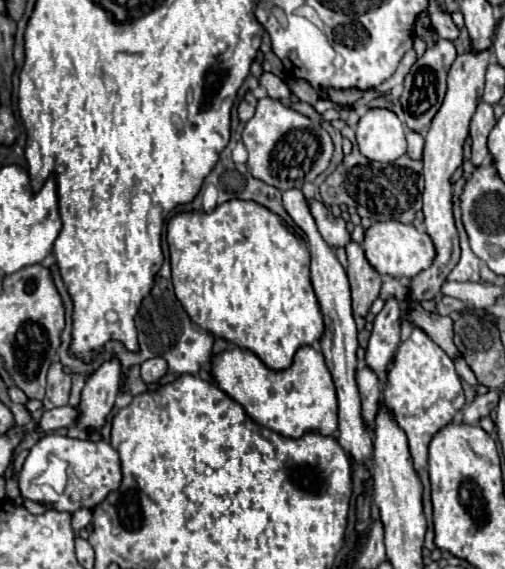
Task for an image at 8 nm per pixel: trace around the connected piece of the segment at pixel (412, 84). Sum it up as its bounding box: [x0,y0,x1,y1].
[400,40,456,134]

